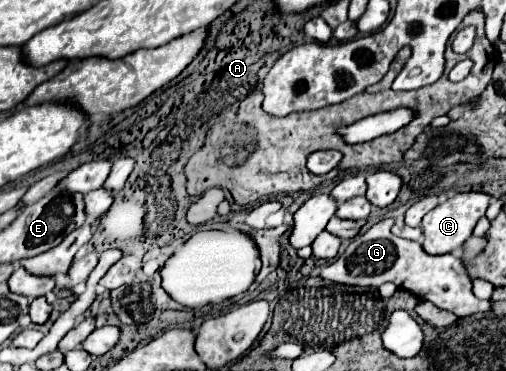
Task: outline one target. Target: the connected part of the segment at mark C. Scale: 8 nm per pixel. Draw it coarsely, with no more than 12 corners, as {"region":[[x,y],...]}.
{"region":[[462,192],[420,222],[424,252],[452,254],[484,216],[488,194]]}

